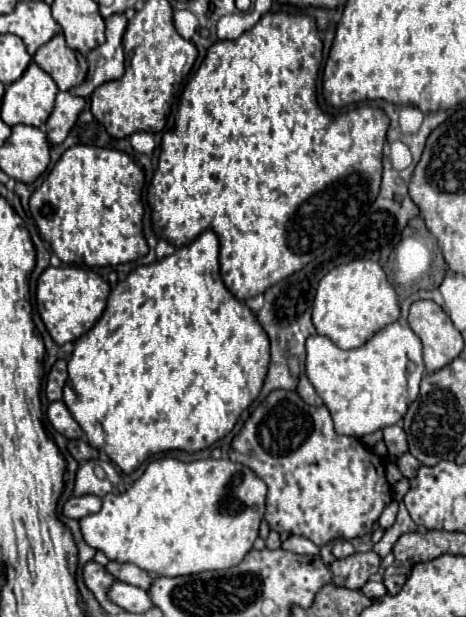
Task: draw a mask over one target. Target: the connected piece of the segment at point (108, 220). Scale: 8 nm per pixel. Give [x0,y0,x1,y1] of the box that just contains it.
[29,144,149,268]

